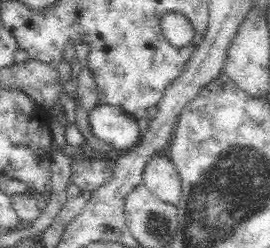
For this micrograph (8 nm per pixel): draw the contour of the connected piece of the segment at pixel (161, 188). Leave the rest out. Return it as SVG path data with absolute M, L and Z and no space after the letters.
M157 154L153 155L143 170L142 183L159 200L173 205L179 202L182 182L171 159Z

